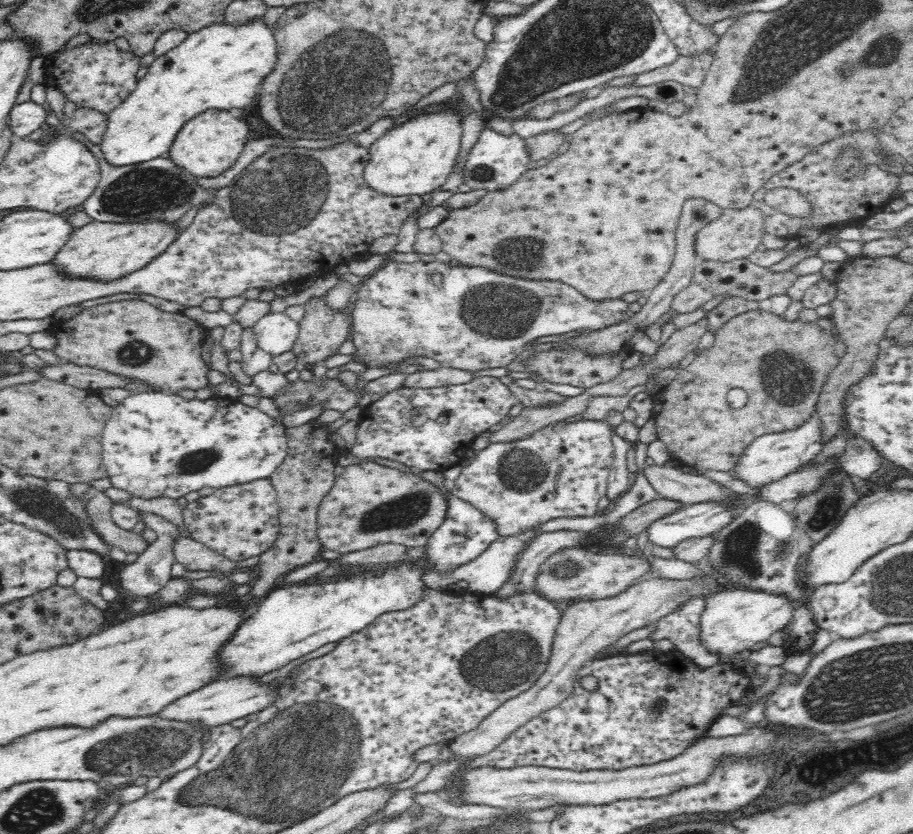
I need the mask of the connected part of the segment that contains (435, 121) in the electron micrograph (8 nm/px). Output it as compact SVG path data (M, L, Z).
M453 109L442 112L425 113L418 118L412 118L408 122L397 127L392 127L379 137L368 149L369 158L363 170L364 184L368 189L374 189L376 193L382 193L389 197L421 197L438 190L448 175L453 172L457 164L458 152L460 152L460 139L462 134L462 112Z

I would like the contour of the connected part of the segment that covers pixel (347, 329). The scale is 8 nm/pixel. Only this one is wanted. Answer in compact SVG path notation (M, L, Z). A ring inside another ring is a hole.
M326 296L310 298L303 305L306 313L300 327L300 335L293 346L293 352L299 361L314 365L337 354L338 347L348 340L351 334L351 318L347 310L336 310L326 305Z

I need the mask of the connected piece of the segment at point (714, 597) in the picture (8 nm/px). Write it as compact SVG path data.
M724 588L708 597L704 597L704 610L700 614L700 643L712 655L718 656L722 664L732 662L732 659L744 651L752 652L753 646L759 642L768 642L776 630L789 624L793 617L796 604L784 595L772 594L750 589Z

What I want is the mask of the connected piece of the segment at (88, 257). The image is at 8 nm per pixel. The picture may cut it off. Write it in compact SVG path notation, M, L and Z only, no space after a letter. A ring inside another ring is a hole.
M92 221L82 228L73 229L69 241L54 255L50 264L54 265L54 269L62 277L70 277L70 279L92 279L92 281L109 283L110 281L131 275L133 272L144 268L149 262L152 262L153 258L160 256L176 240L176 237L180 233L174 229L174 225L175 223L162 223L160 221L137 223Z

